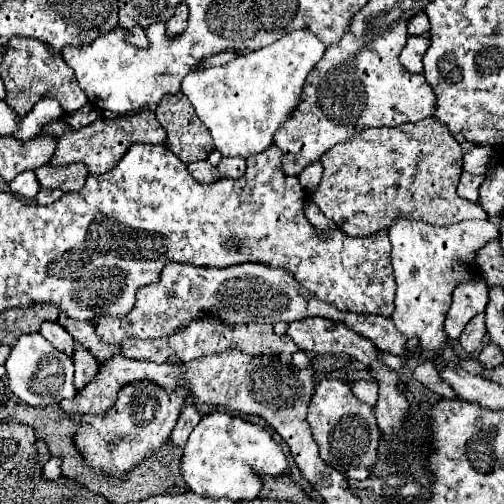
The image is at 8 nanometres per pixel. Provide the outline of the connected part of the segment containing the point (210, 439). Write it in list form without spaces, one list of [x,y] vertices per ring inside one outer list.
[[[206,414],[200,424],[194,428],[194,432],[188,438],[188,444],[184,448],[184,458],[182,458],[182,476],[188,484],[188,488],[196,494],[208,496],[208,498],[230,498],[234,502],[240,500],[254,500],[258,496],[263,485],[258,485],[258,475],[282,476],[290,468],[280,444],[274,442],[274,438],[256,424],[250,424],[238,416],[230,414]]]

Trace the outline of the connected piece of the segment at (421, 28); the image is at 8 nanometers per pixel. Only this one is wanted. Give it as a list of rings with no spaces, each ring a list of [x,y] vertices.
[[[426,12],[416,14],[416,16],[408,22],[408,34],[426,34],[428,30],[430,30],[430,24],[428,24]]]

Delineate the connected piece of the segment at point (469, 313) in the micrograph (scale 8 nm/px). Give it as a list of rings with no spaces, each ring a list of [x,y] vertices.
[[[472,274],[468,282],[460,282],[452,292],[452,304],[444,320],[444,330],[458,338],[464,326],[486,308],[488,286],[480,274]]]

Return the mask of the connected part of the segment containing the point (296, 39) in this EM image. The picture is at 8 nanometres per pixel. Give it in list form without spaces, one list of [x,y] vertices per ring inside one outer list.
[[[296,30],[266,48],[240,54],[224,66],[190,72],[180,88],[194,106],[198,118],[206,124],[214,148],[222,156],[248,158],[272,144],[274,132],[284,124],[290,112],[294,112],[304,80],[322,58],[324,50],[326,46],[316,34]]]

